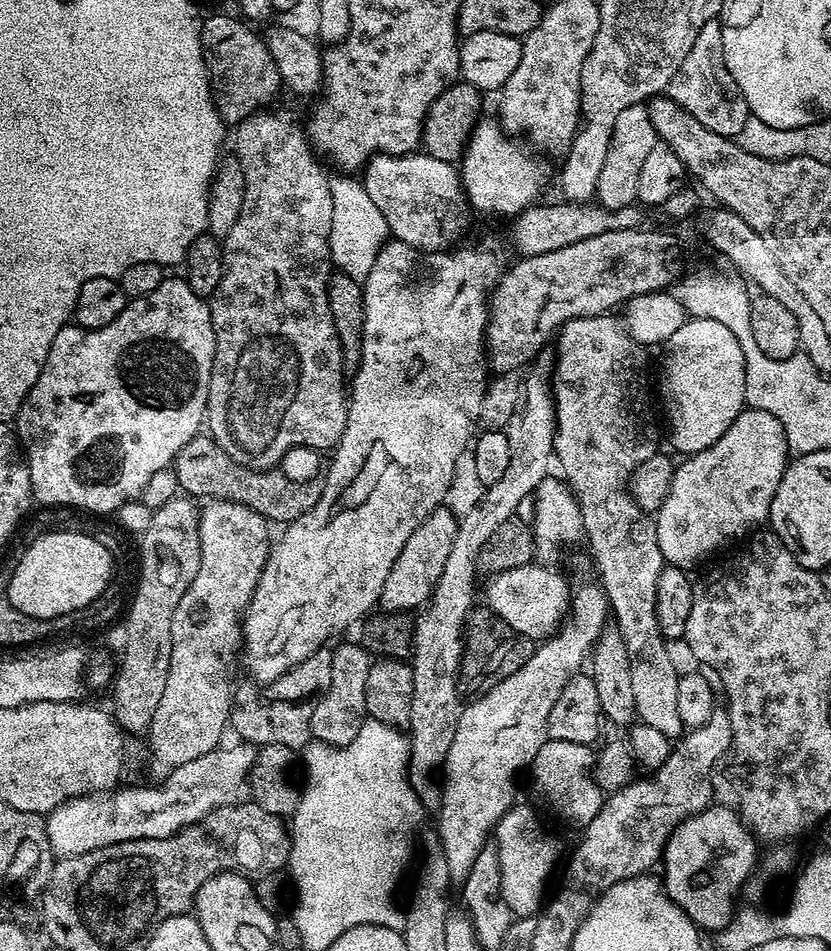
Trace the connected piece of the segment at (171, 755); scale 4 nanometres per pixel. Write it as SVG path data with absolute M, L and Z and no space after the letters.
M212 500L205 508L199 509L200 525L200 561L198 574L194 574L194 582L190 582L190 590L182 594L178 606L174 606L174 618L170 618L170 670L166 678L166 690L162 690L162 698L158 701L158 710L154 710L154 718L146 729L148 736L148 752L152 755L152 772L158 778L165 778L174 769L186 766L186 762L194 762L194 758L202 758L202 754L210 754L221 747L224 728L229 727L232 715L232 697L234 684L228 681L228 671L232 663L237 663L238 649L242 644L242 617L252 593L256 591L256 583L260 571L268 560L268 528L270 522L262 514L255 512L234 500Z

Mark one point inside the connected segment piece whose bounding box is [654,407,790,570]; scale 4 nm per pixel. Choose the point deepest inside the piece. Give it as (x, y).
(716, 495)

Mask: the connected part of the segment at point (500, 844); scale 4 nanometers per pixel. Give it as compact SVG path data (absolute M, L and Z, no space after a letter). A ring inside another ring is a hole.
M516 802L496 823L494 847L498 854L500 896L513 917L535 917L546 900L544 887L560 860L559 842L544 829L543 818L530 805Z

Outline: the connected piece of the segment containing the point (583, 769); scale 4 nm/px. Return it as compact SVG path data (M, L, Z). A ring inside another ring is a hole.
M560 739L545 740L530 765L535 790L556 813L574 822L587 824L601 811L606 799L595 779L596 757L591 745Z

